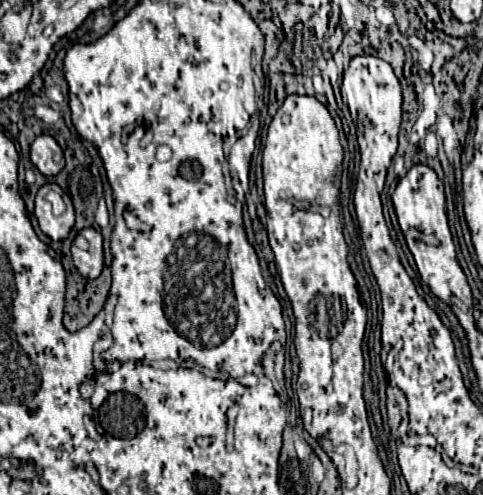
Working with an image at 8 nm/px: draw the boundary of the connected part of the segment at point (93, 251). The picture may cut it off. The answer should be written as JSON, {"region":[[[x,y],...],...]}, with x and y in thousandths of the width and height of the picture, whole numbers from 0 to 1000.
{"region":[[[193,459],[168,463],[147,491],[147,519],[155,543],[176,564],[201,564],[213,543],[213,483]]]}

